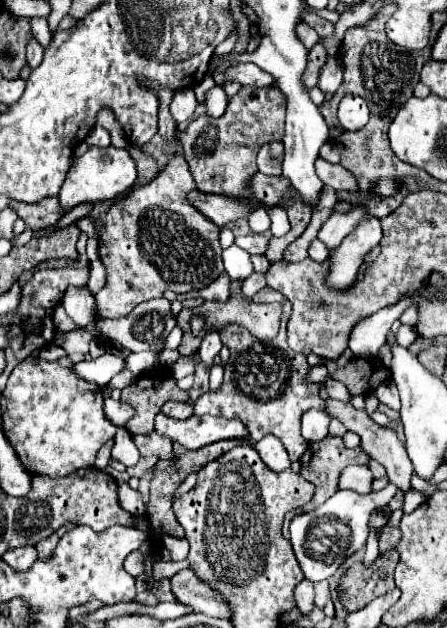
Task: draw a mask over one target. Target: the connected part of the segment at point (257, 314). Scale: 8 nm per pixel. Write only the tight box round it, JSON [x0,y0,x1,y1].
[176,292,283,356]

